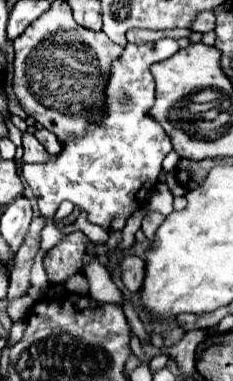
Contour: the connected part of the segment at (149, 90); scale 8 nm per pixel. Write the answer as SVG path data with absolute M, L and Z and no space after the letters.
M163 38L151 44L127 44L123 54L111 64L109 84L105 88L105 118L99 124L87 124L83 136L71 136L71 144L67 144L61 154L49 164L25 164L23 178L29 184L33 196L37 198L37 206L41 210L41 218L51 220L63 200L73 202L81 212L87 212L87 220L91 224L103 226L107 232L117 232L125 228L127 218L145 202L147 192L155 186L157 176L161 172L163 158L173 150L169 136L161 128L157 120L151 116L151 106L155 100L155 80L149 72L149 66L173 56L179 50L177 42L171 38Z

